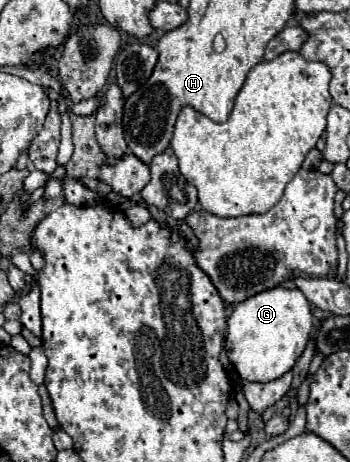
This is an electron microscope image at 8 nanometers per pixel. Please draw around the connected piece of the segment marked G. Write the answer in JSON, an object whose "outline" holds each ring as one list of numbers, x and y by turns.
{"outline":[[278,285,268,291,256,293,244,303,238,303,228,319,228,359,244,381,274,381,290,371,302,355,312,333,312,323,314,315,310,303,298,289]]}

